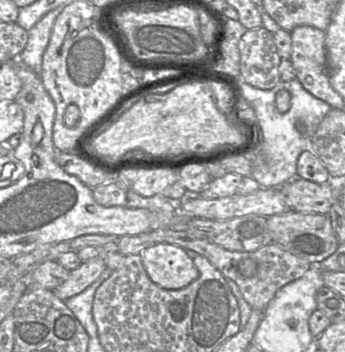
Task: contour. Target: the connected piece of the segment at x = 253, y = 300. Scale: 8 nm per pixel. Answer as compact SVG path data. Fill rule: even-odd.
M185 227L159 228L147 234L153 243L177 245L206 257L226 279L231 279L238 285L252 309L264 310L280 288L300 278L311 267L311 263L304 258L294 255L273 242L255 251L241 252L226 250L220 245L197 238Z

